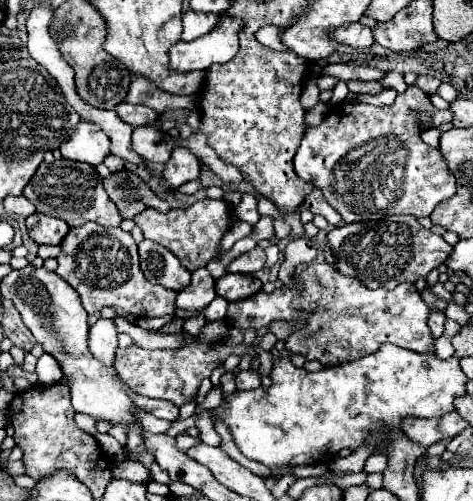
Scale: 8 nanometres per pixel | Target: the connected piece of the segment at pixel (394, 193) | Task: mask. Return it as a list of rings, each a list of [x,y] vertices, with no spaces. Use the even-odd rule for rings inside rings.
[[[408,87],[404,95],[396,97],[392,107],[374,107],[364,103],[352,105],[346,101],[336,105],[330,113],[326,113],[318,127],[306,129],[294,157],[296,175],[318,187],[324,193],[324,199],[342,215],[346,223],[380,221],[388,215],[412,215],[416,219],[430,217],[430,211],[438,203],[456,193],[456,177],[450,173],[442,153],[428,147],[420,139],[422,127],[418,123],[418,115],[422,111],[434,111],[434,107],[428,95],[418,87]]]

